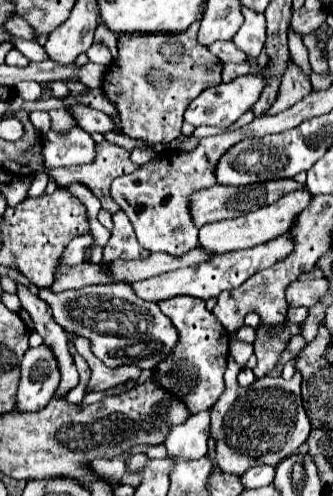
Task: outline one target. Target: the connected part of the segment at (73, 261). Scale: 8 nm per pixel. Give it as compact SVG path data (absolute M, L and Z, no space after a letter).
M88 234L88 236L78 236L78 238L74 238L74 240L68 244L68 248L64 250L60 262L66 264L66 266L76 266L76 264L80 264L80 262L84 260L84 250L90 246L90 242L92 242L92 236L90 236L90 234Z

